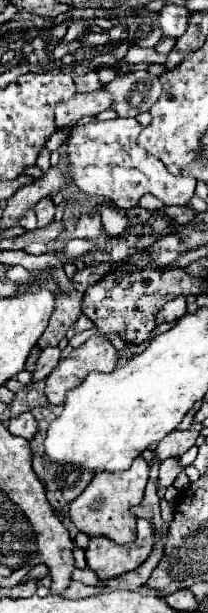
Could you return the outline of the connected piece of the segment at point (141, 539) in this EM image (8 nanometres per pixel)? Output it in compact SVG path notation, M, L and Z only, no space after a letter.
M138 518L138 534L130 544L116 544L106 536L92 536L86 548L86 564L100 580L108 580L142 566L152 546L152 524Z

